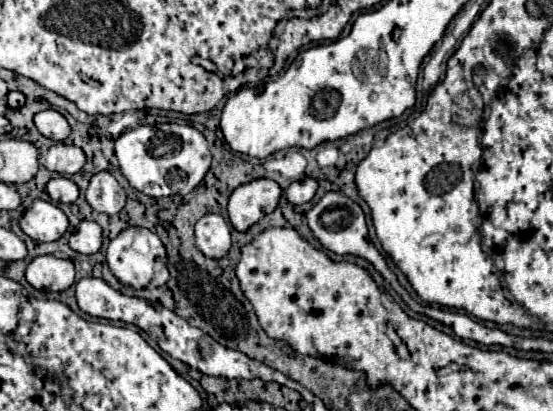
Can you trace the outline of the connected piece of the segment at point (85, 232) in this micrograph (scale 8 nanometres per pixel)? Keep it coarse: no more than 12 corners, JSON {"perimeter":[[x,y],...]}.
{"perimeter":[[80,221],[70,235],[70,247],[92,255],[102,245],[102,229]]}

